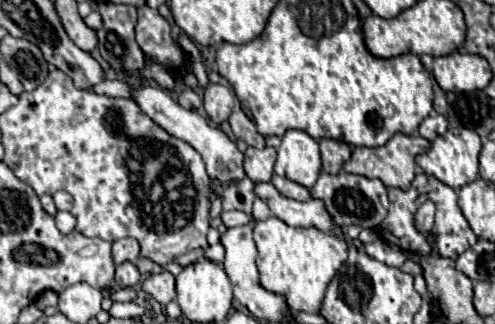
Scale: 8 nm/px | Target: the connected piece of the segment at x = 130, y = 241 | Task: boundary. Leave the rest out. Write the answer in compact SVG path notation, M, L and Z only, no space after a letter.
M122 238L122 240L116 240L112 244L112 256L114 256L114 264L116 266L126 262L126 260L136 262L138 254L140 254L140 244L134 238Z

